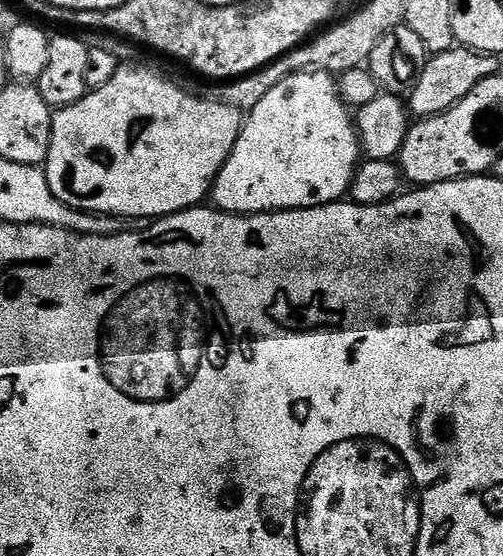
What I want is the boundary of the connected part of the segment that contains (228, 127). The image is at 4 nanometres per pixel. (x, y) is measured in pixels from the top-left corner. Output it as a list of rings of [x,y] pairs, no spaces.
[[[121,65],[101,88],[90,90],[75,105],[67,105],[53,111],[51,145],[49,146],[49,155],[43,164],[43,170],[51,185],[51,193],[55,193],[55,197],[59,197],[59,201],[77,207],[80,211],[92,211],[95,215],[143,217],[150,221],[156,221],[166,215],[188,211],[190,207],[196,207],[206,202],[207,196],[212,192],[217,174],[223,169],[227,157],[231,157],[231,153],[235,149],[235,141],[239,137],[242,126],[242,112],[236,111],[234,107],[223,105],[216,98],[200,99],[197,95],[188,95],[183,88],[176,87],[171,80],[164,79],[159,72],[152,71],[149,67],[125,67],[125,65]]]

